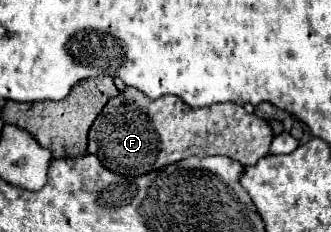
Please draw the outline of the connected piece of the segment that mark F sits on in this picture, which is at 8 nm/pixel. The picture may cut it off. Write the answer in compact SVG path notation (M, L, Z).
M126 87L120 95L112 97L88 135L88 153L96 155L104 167L124 177L140 177L154 169L162 169L190 155L228 155L242 163L242 167L254 165L268 155L272 141L272 129L258 115L246 113L236 103L218 103L212 107L194 109L182 99L166 95L156 101L144 97L138 89Z

